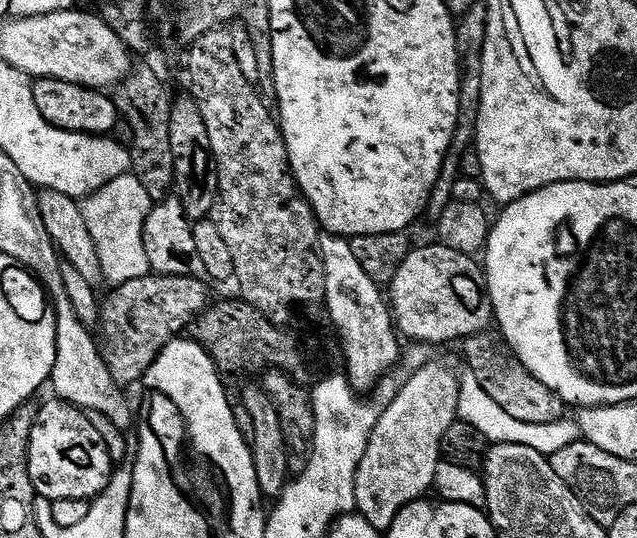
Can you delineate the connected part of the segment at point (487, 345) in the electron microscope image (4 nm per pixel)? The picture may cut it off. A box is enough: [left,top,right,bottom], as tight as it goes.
[464,332,559,424]

